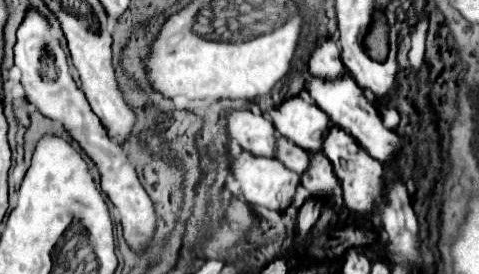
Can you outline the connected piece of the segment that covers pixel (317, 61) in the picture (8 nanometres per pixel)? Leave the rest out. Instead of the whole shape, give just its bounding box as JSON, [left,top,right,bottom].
[309,39,347,79]

